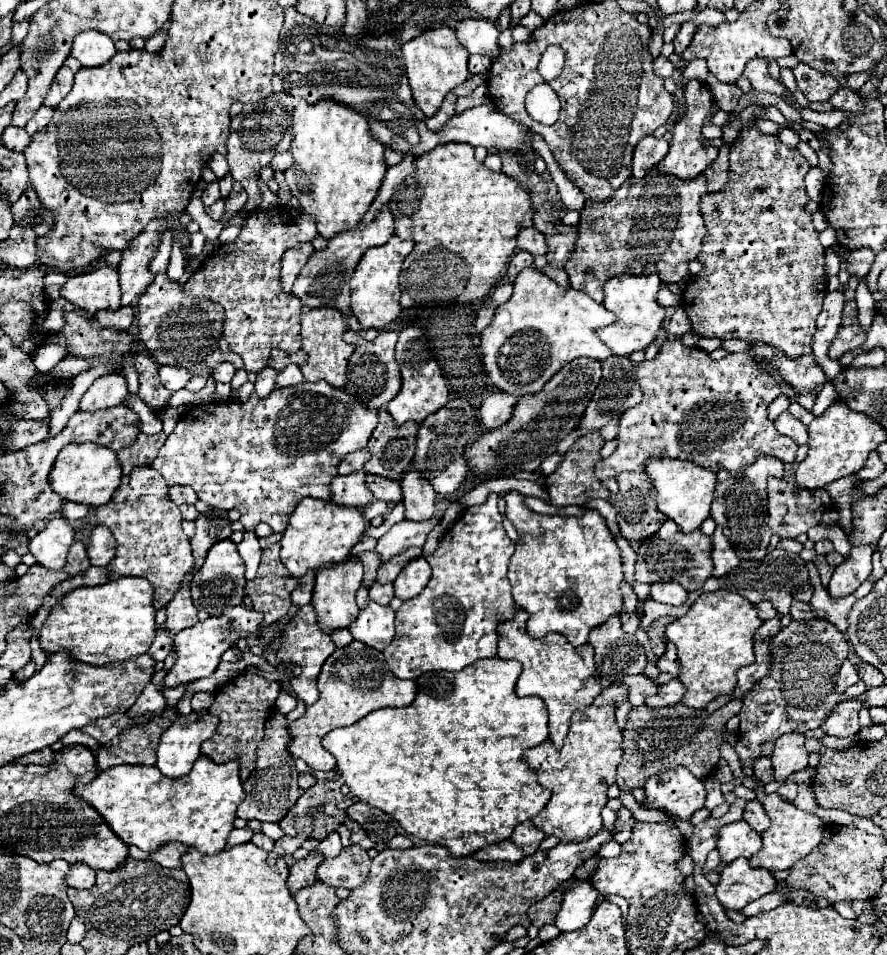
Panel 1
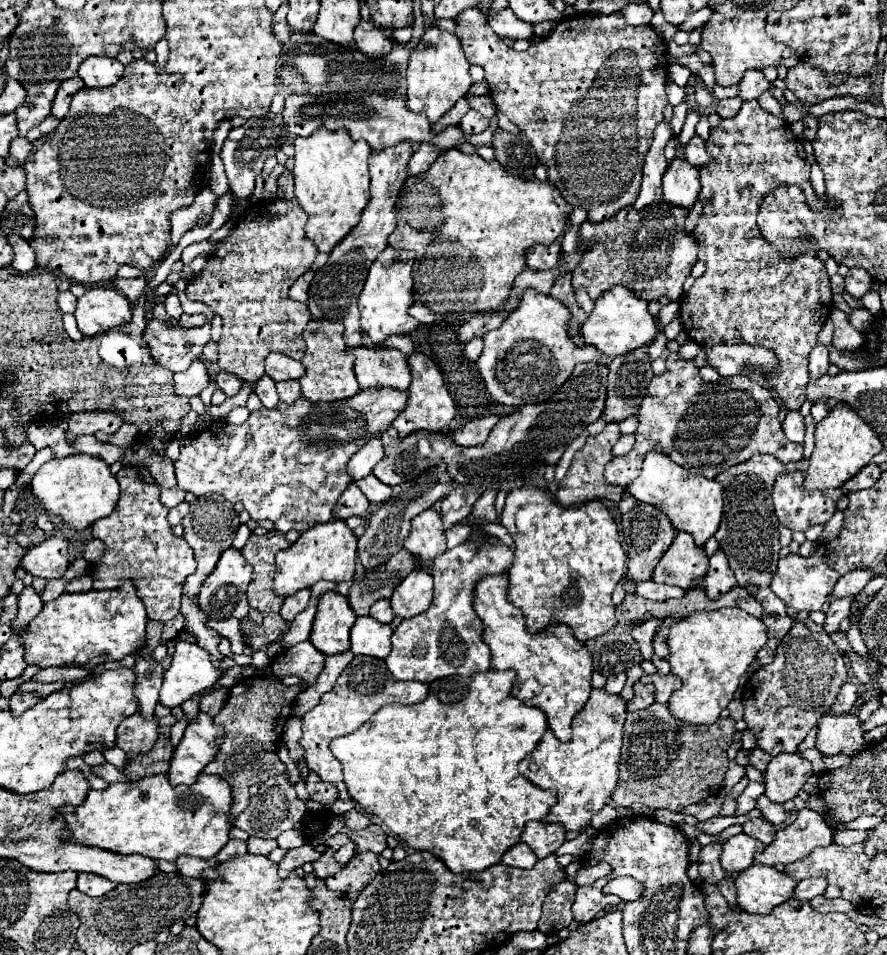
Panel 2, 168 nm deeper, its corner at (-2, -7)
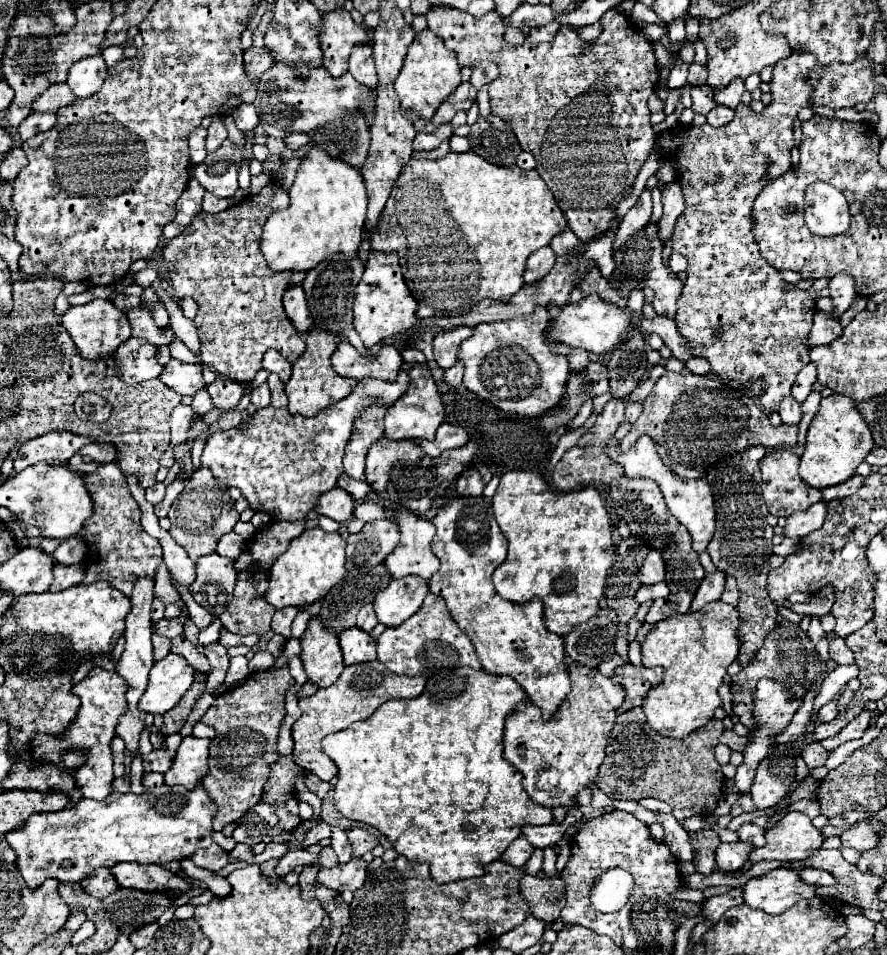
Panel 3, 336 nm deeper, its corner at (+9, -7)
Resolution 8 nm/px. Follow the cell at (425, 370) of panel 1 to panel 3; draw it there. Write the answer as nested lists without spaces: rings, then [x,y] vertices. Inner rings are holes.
[[[419,363],[413,365],[409,369],[409,377],[411,377],[411,383],[409,383],[407,393],[387,409],[385,437],[391,439],[391,441],[401,441],[401,439],[427,439],[427,441],[433,441],[437,427],[445,419],[445,407],[443,407],[441,395],[437,391],[437,385],[435,385],[427,365],[419,365]]]

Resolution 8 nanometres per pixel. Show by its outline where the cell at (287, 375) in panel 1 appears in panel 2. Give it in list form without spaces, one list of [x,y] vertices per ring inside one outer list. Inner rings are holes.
[[[294,379],[294,381],[280,381],[278,383],[278,395],[280,395],[280,401],[284,403],[292,403],[300,397],[300,383]]]

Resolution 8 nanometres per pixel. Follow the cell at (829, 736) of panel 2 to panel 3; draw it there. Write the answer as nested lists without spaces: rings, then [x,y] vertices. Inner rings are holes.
[[[819,743],[807,745],[805,751],[801,753],[801,757],[803,757],[803,761],[807,763],[807,769],[809,769],[809,771],[815,769],[815,767],[823,767],[825,761],[827,761],[827,755],[829,755],[829,753],[827,753]]]

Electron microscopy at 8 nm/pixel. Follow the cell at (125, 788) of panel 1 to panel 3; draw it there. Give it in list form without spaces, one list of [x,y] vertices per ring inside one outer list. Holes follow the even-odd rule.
[[[163,785],[147,789],[143,795],[111,793],[105,801],[83,797],[77,807],[57,813],[35,813],[19,829],[9,831],[5,839],[17,855],[15,867],[27,887],[37,889],[45,879],[75,883],[101,867],[117,863],[165,865],[191,857],[197,849],[213,843],[211,821],[215,811],[217,807],[203,785],[185,793]]]

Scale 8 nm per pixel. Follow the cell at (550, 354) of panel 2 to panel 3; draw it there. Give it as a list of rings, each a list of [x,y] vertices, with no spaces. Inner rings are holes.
[[[537,307],[531,315],[507,321],[479,323],[473,335],[459,347],[459,361],[465,365],[463,387],[507,413],[541,417],[551,411],[565,393],[569,367],[563,355],[553,355],[549,351],[543,339],[543,329],[547,325],[549,311],[545,307]]]

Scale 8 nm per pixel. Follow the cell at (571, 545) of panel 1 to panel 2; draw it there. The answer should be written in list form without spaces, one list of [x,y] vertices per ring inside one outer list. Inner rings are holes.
[[[524,485],[508,493],[500,521],[516,545],[514,563],[508,571],[508,599],[522,609],[530,633],[542,633],[552,623],[564,623],[572,629],[578,641],[588,641],[608,633],[618,623],[614,615],[612,591],[626,573],[626,553],[618,539],[618,527],[602,501],[590,501],[582,507],[564,509],[548,491],[536,485]]]

